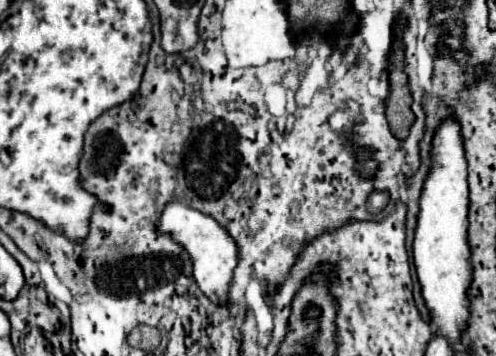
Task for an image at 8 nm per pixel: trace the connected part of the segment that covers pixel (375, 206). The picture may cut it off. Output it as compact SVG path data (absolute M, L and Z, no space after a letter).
M371 192L369 194L369 200L367 200L367 208L369 208L369 212L373 212L373 214L377 214L377 212L381 212L385 206L387 206L387 202L389 202L389 194L387 192Z

